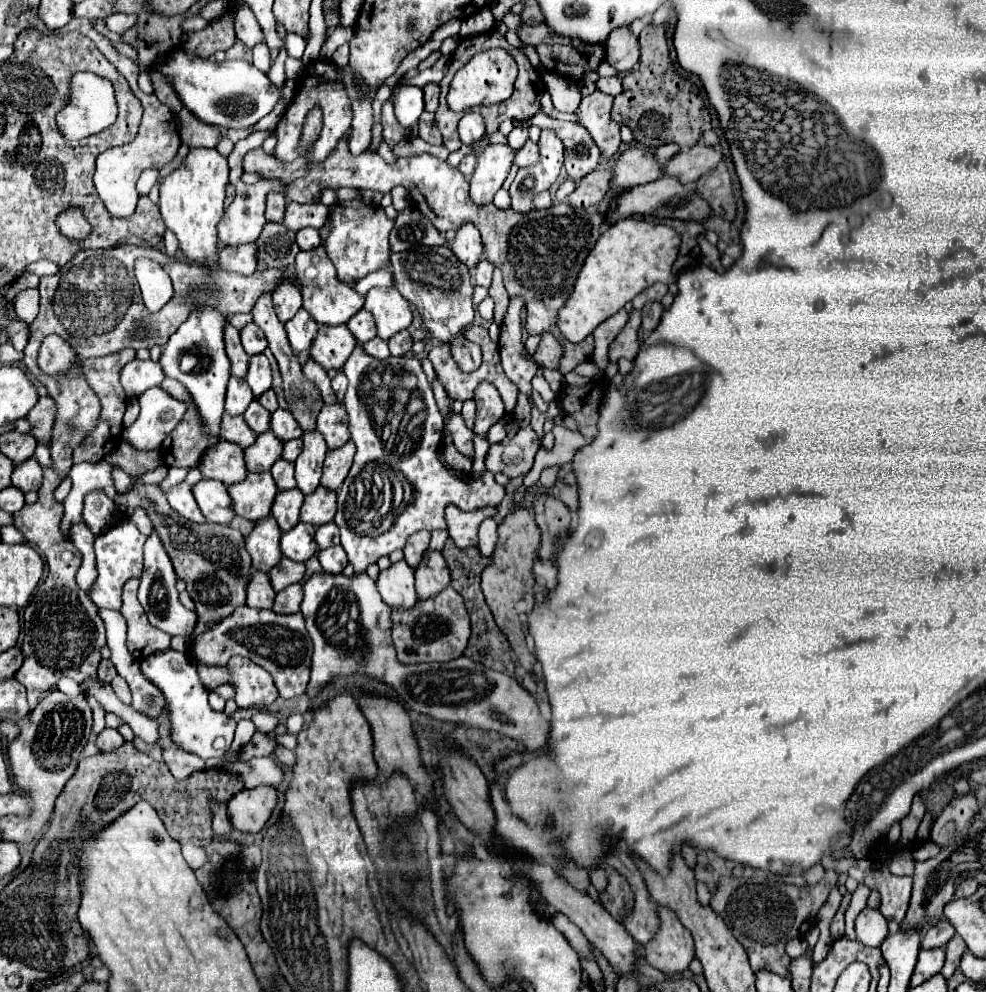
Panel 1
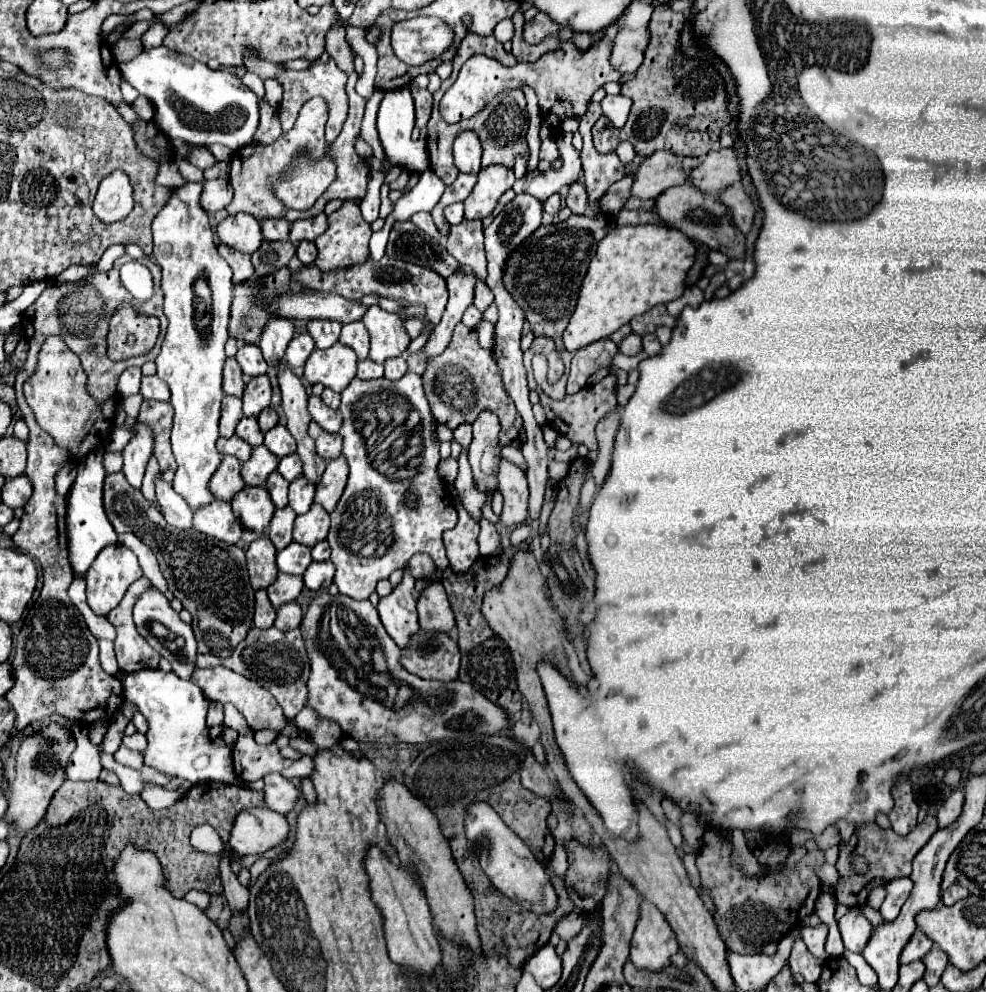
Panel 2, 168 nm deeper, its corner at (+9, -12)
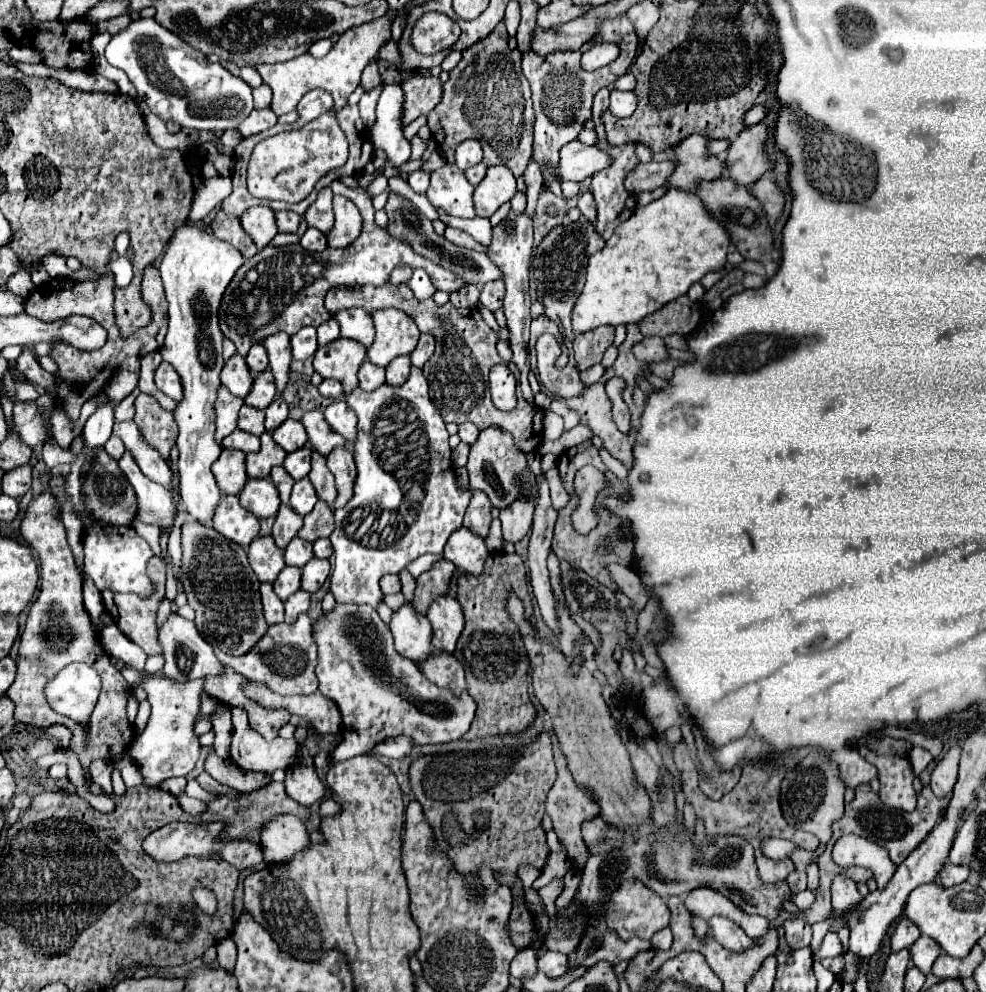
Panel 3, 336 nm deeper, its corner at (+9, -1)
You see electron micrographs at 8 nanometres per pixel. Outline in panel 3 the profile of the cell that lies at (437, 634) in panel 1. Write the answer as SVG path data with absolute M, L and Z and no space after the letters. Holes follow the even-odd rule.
M431 652L429 658L419 662L419 668L427 680L441 688L449 688L455 694L461 694L467 688L463 664L449 652Z

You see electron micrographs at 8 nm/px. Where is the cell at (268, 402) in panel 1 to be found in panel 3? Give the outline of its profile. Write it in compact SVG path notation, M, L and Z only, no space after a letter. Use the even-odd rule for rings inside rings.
M275 398L267 406L267 410L265 410L265 428L267 428L267 432L275 430L287 418L287 412L289 412L287 410L287 404L281 398Z

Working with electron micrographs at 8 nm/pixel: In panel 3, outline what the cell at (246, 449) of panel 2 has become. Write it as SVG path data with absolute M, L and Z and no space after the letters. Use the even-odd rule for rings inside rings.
M237 428L227 438L223 438L223 448L237 448L237 450L243 450L245 454L257 452L259 450L259 438Z

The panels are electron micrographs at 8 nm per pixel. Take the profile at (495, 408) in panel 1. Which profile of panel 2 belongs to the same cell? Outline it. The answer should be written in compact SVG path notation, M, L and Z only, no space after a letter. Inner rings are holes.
M481 413L477 417L477 421L473 423L473 441L467 449L467 459L471 463L473 469L473 477L475 477L475 485L481 493L495 493L499 491L499 481L497 481L497 467L501 461L501 445L499 445L499 419L495 413Z

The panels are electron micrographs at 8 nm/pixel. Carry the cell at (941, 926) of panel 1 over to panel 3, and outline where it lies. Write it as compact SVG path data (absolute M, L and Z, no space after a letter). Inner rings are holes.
M905 916L897 922L895 932L891 934L891 950L899 952L903 948L911 948L915 944L915 940L921 936L919 928L915 924L911 924L911 920L907 920Z

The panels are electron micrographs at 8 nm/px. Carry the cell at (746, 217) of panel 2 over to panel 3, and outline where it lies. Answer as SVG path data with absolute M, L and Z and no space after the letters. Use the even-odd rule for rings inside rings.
M769 172L763 174L763 178L759 178L757 182L753 182L749 186L749 192L751 192L751 196L755 196L759 200L759 204L763 206L763 212L767 214L767 218L771 222L775 222L781 216L781 212L783 212L783 194L775 186L773 176Z

